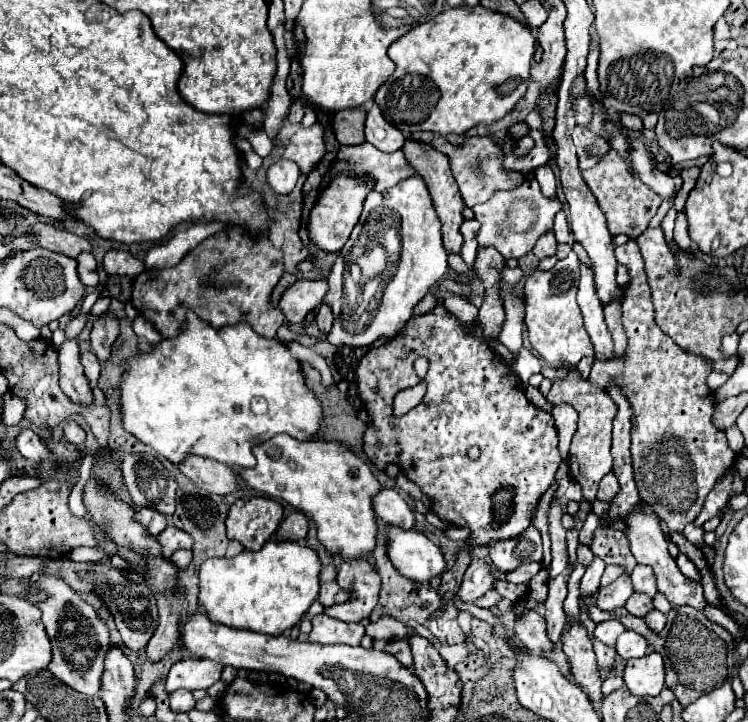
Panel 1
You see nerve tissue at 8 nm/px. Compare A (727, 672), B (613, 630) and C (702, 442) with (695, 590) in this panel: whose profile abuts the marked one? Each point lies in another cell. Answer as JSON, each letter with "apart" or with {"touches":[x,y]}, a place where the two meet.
{"A":{"touches":[690,606]},"B":"apart","C":{"touches":[651,510]}}

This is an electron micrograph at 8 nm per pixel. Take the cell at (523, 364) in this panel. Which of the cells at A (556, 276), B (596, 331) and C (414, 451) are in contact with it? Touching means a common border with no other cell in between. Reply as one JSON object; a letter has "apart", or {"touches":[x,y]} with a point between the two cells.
{"A":{"touches":[537,356]},"B":"apart","C":{"touches":[517,376]}}

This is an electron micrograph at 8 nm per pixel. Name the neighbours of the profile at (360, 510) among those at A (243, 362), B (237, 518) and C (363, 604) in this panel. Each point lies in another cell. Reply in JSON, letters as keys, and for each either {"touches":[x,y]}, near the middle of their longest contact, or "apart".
{"A":{"touches":[268,439]},"B":{"touches":[274,499]},"C":{"touches":[353,559]}}

